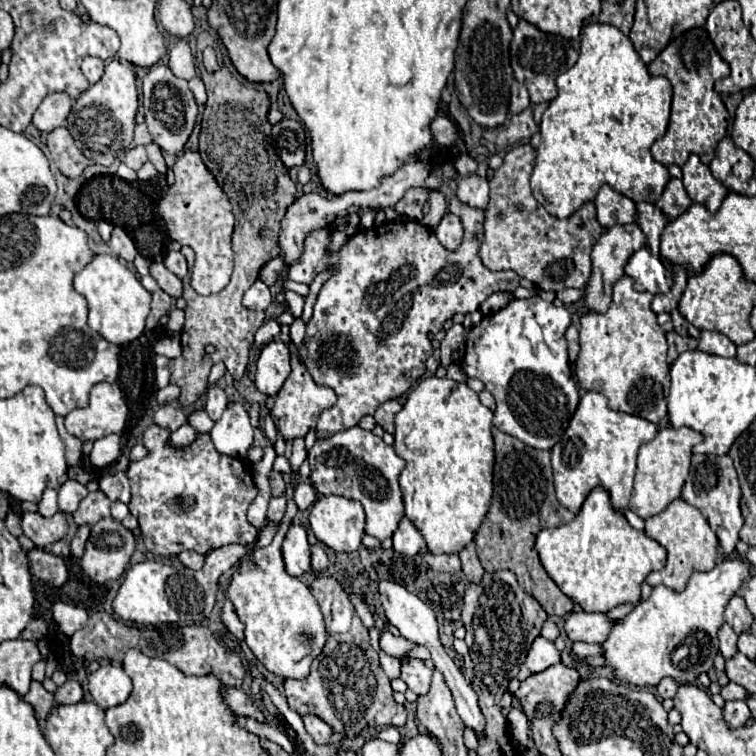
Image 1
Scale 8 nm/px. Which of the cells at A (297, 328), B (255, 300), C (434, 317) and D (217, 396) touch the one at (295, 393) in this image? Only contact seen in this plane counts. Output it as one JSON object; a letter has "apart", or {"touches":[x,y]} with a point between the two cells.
{"A":{"touches":[293,345]},"B":"apart","C":{"touches":[317,385]},"D":"apart"}

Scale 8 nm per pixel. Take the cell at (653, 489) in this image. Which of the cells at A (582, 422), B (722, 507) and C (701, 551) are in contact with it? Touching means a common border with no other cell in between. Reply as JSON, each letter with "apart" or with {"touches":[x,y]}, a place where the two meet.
{"A":{"touches":[635,467]},"B":{"touches":[687,476]},"C":{"touches":[663,510]}}

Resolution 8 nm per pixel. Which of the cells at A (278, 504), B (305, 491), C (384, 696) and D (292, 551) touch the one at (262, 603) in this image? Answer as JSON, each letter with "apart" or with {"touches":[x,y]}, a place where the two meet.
{"A":{"touches":[285,508]},"B":{"touches":[294,499]},"C":{"touches":[324,643]},"D":{"touches":[282,555]}}

